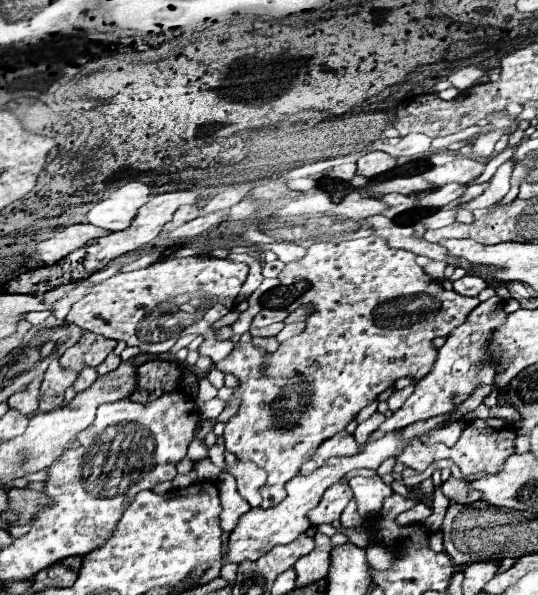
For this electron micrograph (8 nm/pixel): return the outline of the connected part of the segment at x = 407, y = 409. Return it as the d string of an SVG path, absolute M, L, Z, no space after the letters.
M497 296L481 302L467 316L467 320L447 336L447 342L439 348L439 356L435 360L433 370L415 384L415 392L407 398L407 402L397 412L393 412L393 416L389 416L373 432L371 438L379 438L379 434L385 434L387 430L399 430L413 422L447 414L455 404L465 400L477 386L491 384L493 376L495 376L495 370L493 370L495 362L491 360L491 356L487 352L487 342L491 338L491 332L499 324L503 324L503 318L505 318L503 302Z

